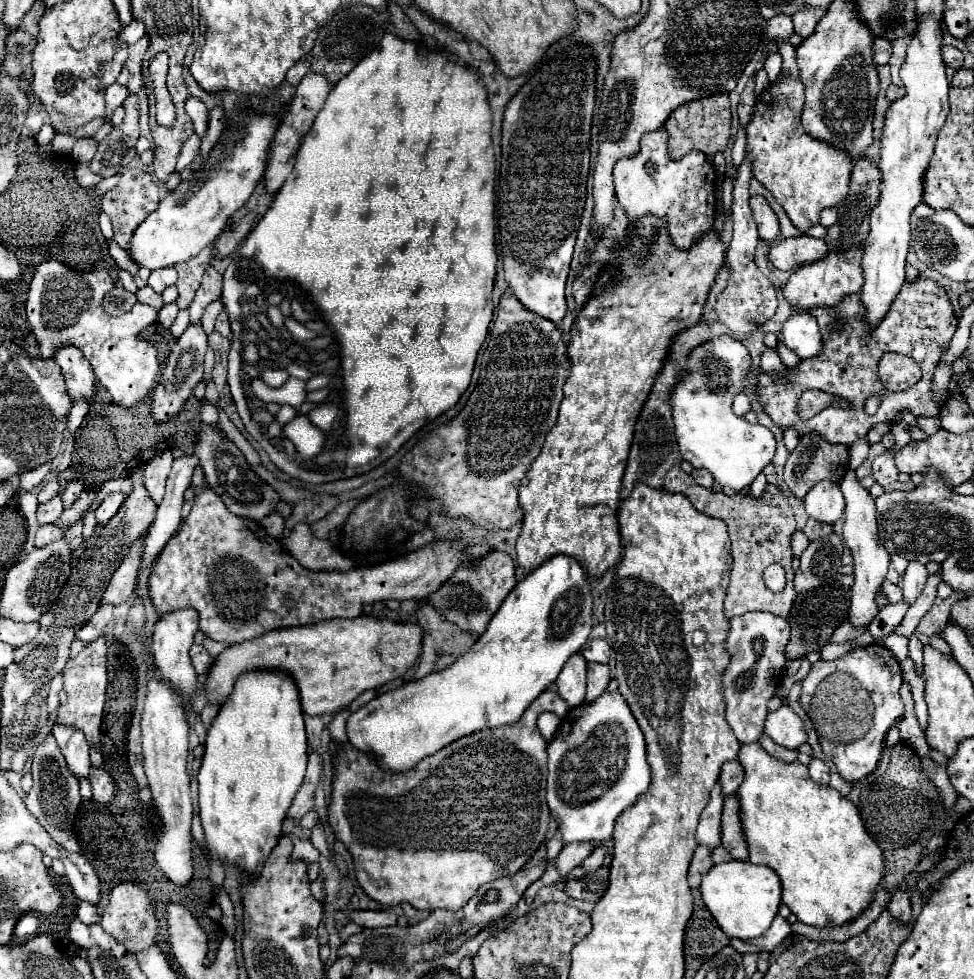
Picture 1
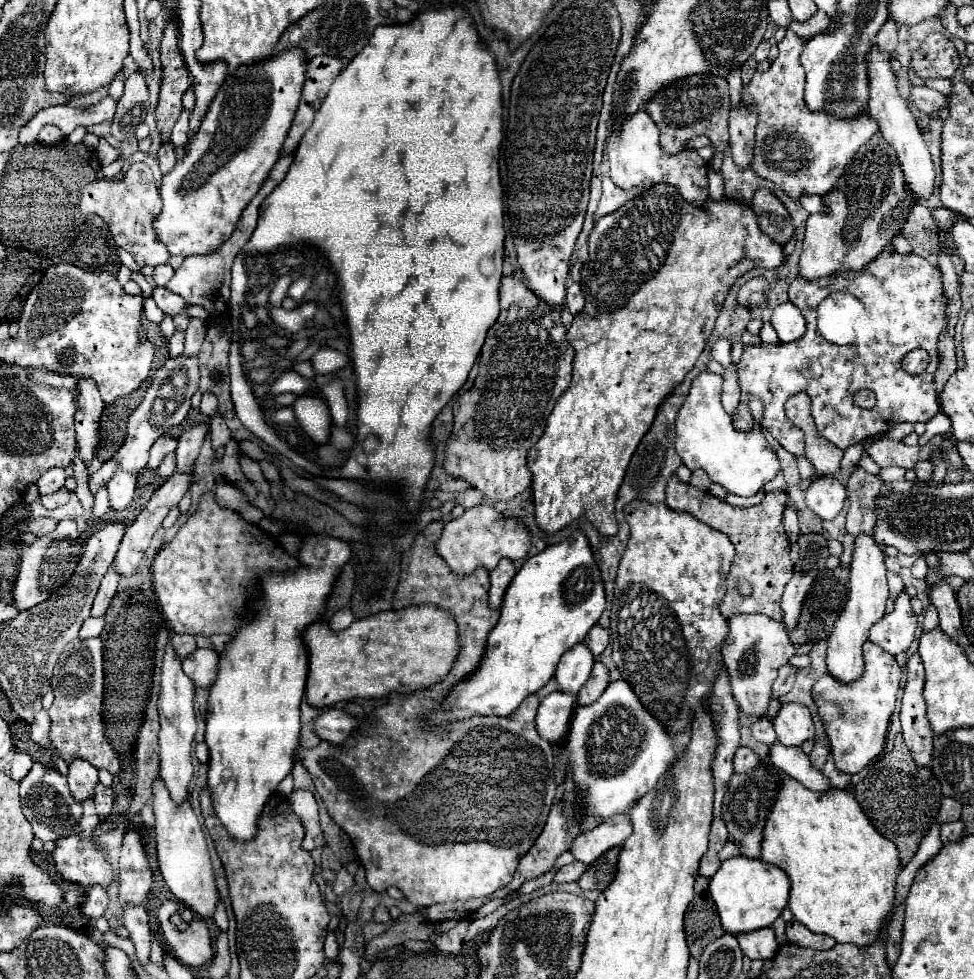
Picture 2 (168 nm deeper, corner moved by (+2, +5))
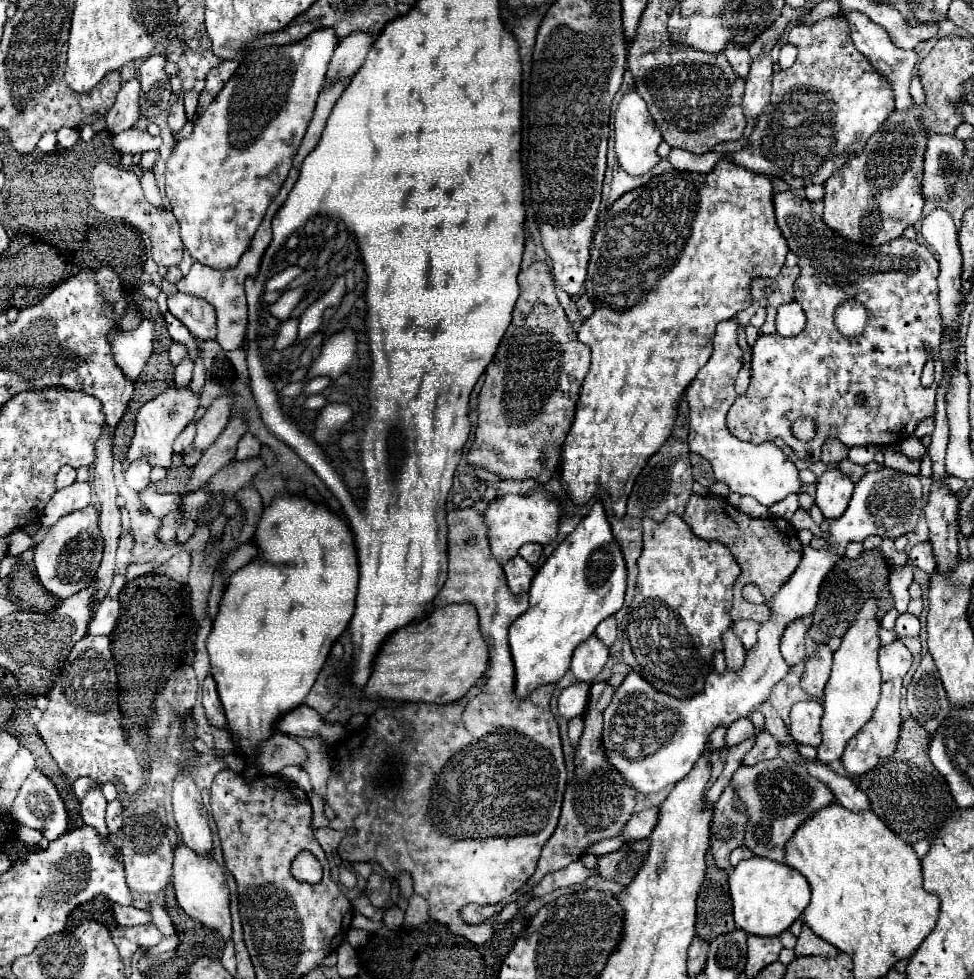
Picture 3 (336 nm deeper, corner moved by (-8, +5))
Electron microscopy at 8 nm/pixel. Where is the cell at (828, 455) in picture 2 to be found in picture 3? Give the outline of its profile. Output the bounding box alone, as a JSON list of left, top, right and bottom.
[821,439,847,465]

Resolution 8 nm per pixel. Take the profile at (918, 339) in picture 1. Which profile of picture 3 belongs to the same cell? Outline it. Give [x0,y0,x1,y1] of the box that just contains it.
[727,191,943,463]

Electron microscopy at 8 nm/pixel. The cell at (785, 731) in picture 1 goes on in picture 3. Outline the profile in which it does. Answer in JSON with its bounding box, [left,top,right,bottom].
[789,701,823,747]

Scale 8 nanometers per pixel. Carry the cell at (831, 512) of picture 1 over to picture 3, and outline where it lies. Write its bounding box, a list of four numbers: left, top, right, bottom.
[815,469,851,519]

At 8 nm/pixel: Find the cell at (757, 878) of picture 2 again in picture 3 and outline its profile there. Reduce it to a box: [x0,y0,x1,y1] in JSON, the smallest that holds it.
[729,857,811,935]

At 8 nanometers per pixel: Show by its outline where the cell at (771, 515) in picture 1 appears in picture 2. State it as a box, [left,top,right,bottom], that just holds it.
[665,475,793,621]

